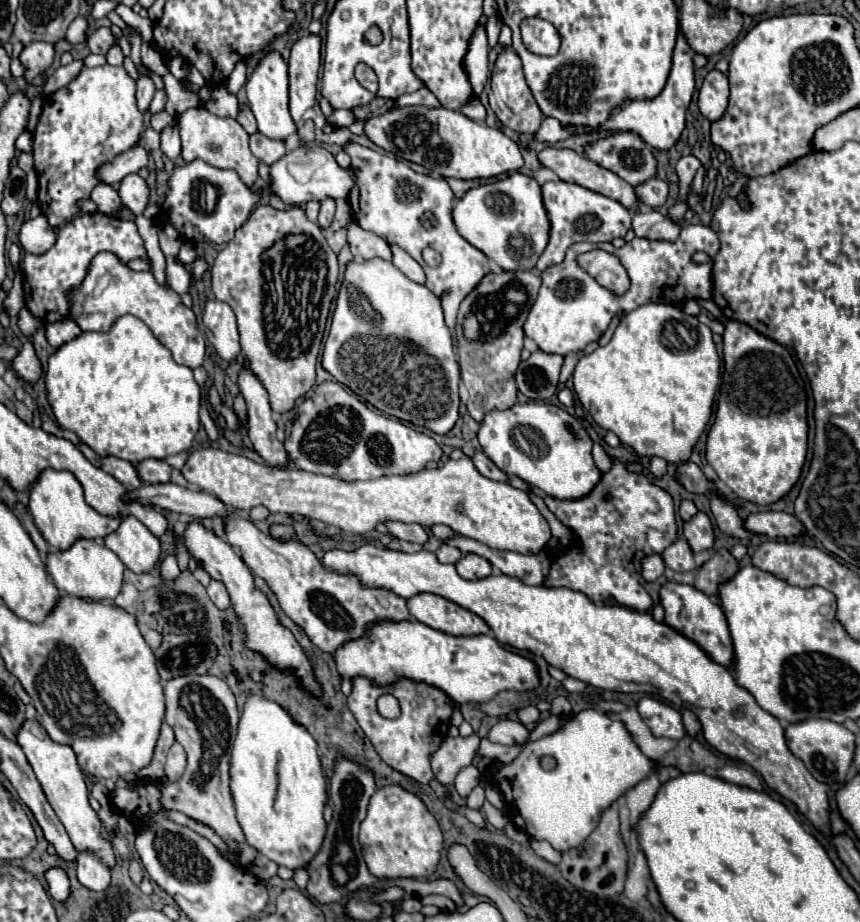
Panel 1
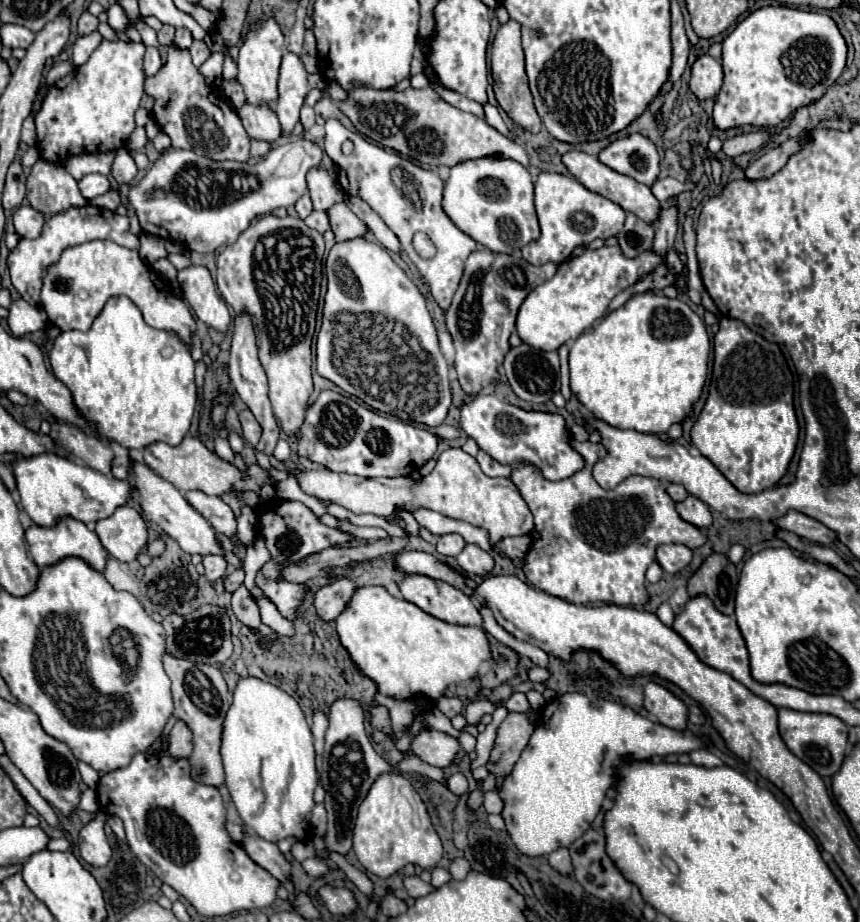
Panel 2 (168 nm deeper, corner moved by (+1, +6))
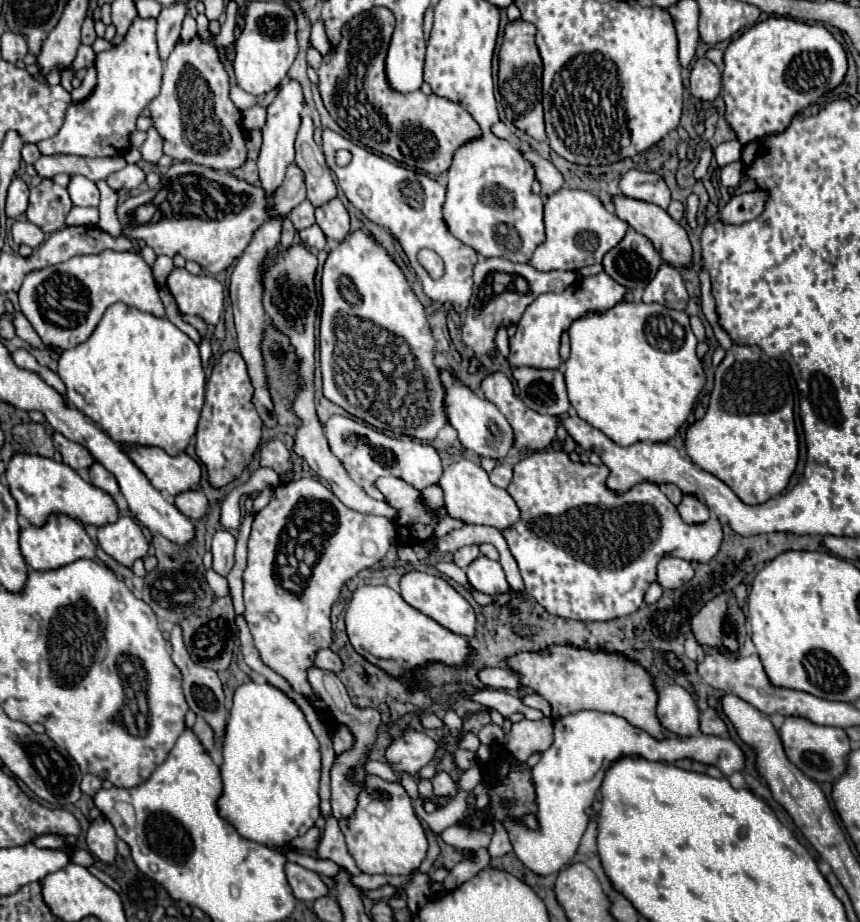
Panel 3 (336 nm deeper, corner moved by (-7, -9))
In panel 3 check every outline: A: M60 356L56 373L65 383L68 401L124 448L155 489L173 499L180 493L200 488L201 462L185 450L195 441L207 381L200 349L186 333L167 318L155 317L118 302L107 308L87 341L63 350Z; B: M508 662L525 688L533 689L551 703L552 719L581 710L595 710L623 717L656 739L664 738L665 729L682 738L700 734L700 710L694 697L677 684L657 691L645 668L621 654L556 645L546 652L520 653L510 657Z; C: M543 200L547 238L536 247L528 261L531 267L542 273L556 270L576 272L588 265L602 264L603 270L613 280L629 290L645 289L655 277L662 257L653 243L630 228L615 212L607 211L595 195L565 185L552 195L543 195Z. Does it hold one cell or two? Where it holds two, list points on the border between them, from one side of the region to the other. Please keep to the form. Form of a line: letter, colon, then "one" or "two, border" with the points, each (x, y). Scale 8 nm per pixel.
A: two, border (123, 447), (125, 445), (141, 444), (144, 446), (158, 446), (172, 455), (184, 452)
B: two, border (657, 691), (655, 714), (664, 729)
C: two, border (629, 227), (622, 239), (604, 256), (602, 263)

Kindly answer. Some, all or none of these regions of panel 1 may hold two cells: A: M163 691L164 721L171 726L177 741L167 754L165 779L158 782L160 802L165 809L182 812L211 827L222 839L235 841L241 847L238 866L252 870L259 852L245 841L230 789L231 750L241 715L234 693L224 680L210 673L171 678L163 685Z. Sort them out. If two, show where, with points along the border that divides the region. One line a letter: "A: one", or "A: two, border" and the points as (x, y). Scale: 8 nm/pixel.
A: two, border (177, 740), (186, 754), (185, 769), (175, 781), (164, 780)

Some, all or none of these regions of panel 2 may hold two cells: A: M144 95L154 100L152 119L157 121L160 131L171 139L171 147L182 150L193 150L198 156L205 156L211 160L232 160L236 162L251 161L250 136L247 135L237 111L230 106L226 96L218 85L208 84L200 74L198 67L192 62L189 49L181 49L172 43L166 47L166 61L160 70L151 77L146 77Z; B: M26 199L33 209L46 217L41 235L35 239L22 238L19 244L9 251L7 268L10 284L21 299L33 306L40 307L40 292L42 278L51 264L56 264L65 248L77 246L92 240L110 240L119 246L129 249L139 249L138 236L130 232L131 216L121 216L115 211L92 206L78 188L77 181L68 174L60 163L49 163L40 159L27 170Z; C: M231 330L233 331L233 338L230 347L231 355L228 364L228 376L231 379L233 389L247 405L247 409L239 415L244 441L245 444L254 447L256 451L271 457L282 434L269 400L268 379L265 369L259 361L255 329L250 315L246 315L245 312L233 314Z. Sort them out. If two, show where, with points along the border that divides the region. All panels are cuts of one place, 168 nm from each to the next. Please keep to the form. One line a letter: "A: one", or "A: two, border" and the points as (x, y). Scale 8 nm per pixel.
A: one
B: two, border (88, 203), (82, 206), (68, 207), (63, 211), (46, 217)
C: two, border (248, 408), (261, 427), (260, 437), (254, 446)

